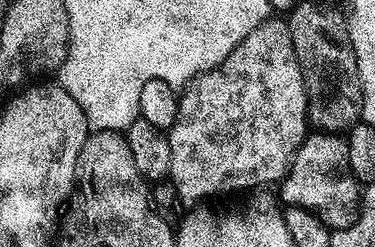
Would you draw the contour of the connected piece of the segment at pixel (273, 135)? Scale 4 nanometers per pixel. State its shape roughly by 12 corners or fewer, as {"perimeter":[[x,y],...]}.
{"perimeter":[[287,23],[179,93],[168,176],[187,206],[279,185],[309,135]]}

